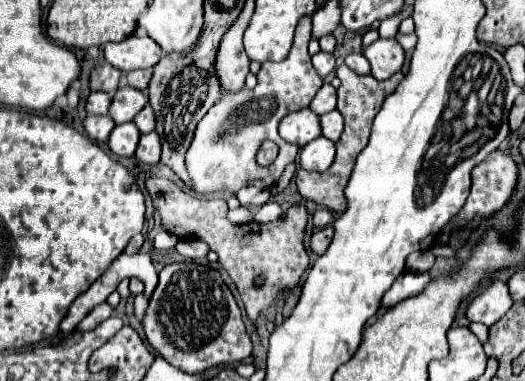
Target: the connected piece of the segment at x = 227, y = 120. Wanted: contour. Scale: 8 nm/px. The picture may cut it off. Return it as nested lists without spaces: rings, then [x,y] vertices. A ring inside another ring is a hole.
[[[302,19],[288,57],[278,63],[262,63],[258,71],[258,85],[252,89],[252,97],[246,97],[246,87],[236,93],[226,91],[196,125],[194,139],[186,151],[186,169],[194,193],[236,193],[246,185],[268,189],[284,173],[286,165],[296,159],[300,147],[286,143],[278,135],[278,123],[284,115],[308,107],[322,87],[322,77],[312,69],[308,55],[310,29],[312,19]],[[264,141],[274,141],[280,145],[280,153],[270,167],[260,167],[256,163],[256,153]]]

